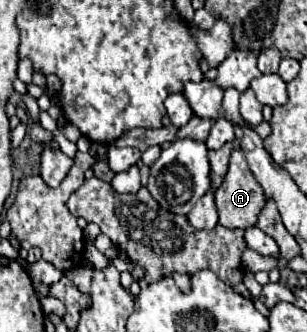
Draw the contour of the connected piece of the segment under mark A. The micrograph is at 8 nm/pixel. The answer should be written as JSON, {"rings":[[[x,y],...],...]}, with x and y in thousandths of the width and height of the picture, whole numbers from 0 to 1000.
{"rings":[[[765,443],[752,461],[752,491],[746,491],[733,545],[720,551],[713,569],[700,569],[700,611],[707,611],[707,636],[713,636],[713,672],[739,690],[824,684],[837,672],[850,630],[870,611],[863,575],[857,575],[857,563],[844,563],[837,539],[818,527],[818,509],[805,503],[805,479],[798,479],[785,443]]]}

